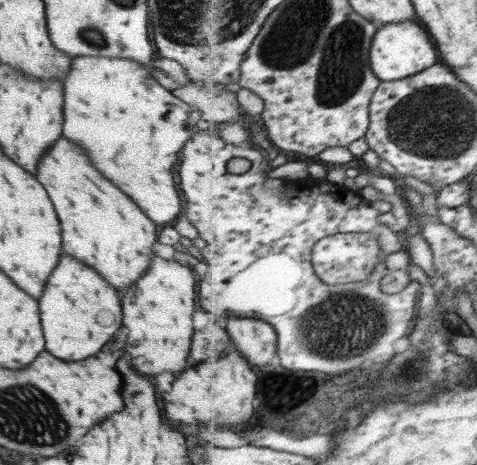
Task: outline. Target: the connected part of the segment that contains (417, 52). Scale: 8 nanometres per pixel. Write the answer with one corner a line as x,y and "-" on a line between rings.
405,22
405,24
387,24
379,26
374,36
370,50
371,68
383,82
399,81
409,76
419,74
427,68
431,68
439,62
437,50
429,38
429,32
425,32
419,24

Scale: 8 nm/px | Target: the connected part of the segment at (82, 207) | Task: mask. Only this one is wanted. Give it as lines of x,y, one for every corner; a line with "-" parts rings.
63,138
43,156
35,178
47,190
59,218
63,254
93,268
117,292
125,292
149,268
159,228
121,190
93,172
81,148

